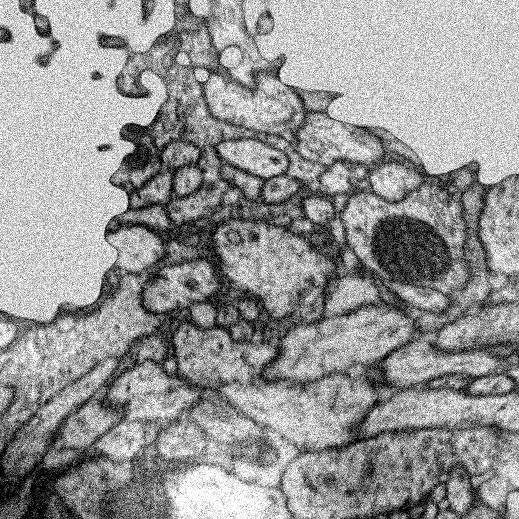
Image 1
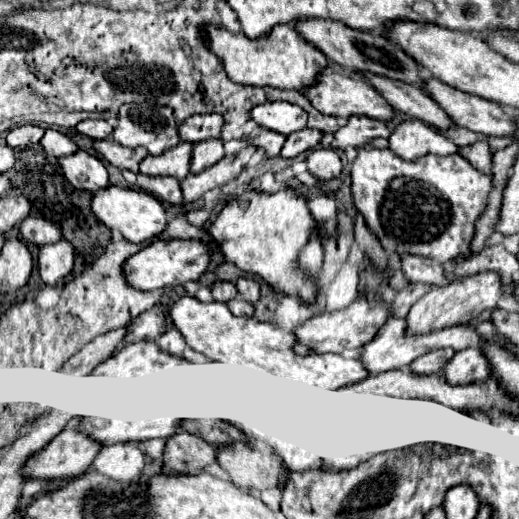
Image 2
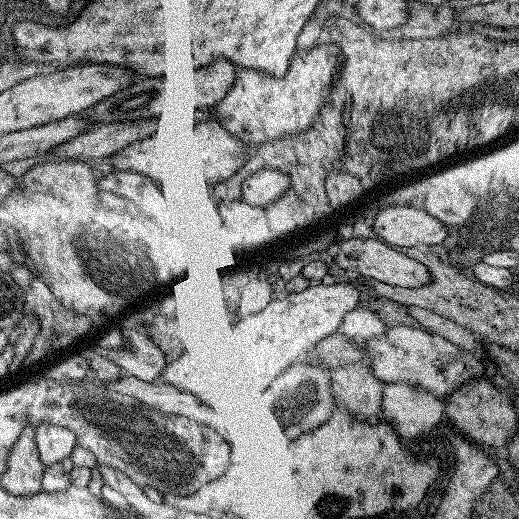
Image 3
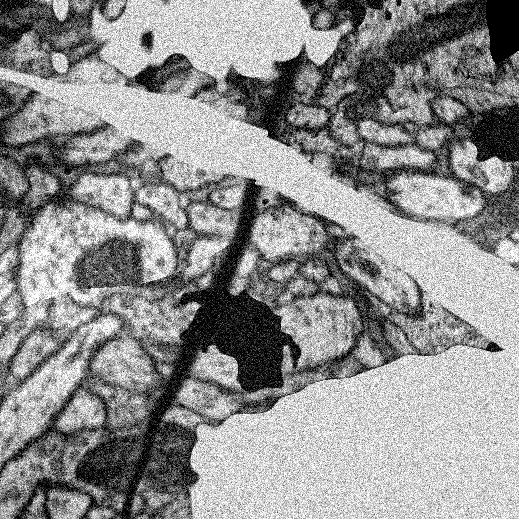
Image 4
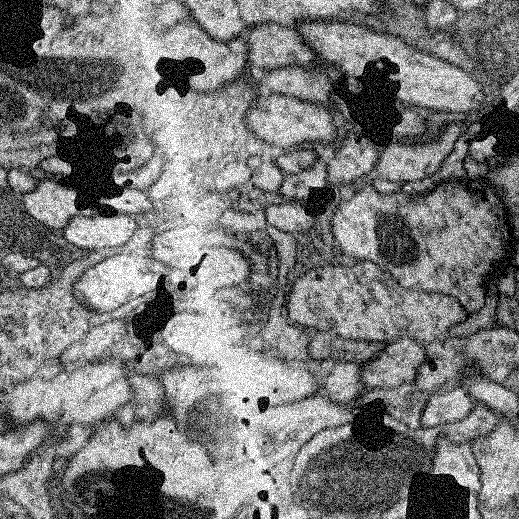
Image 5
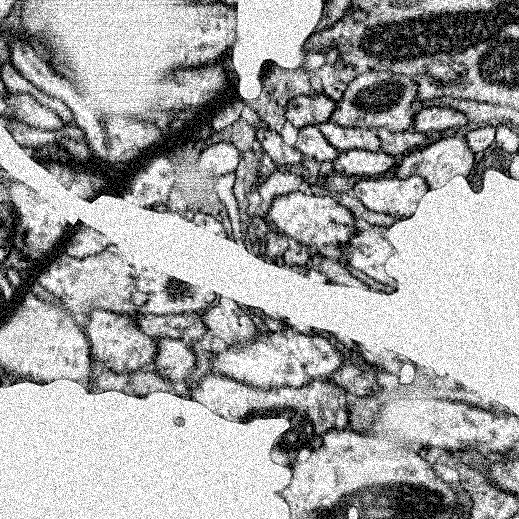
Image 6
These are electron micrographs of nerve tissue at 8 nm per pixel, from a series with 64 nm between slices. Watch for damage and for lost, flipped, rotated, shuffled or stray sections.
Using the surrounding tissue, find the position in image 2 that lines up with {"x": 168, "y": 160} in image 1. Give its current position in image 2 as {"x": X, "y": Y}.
{"x": 190, "y": 133}

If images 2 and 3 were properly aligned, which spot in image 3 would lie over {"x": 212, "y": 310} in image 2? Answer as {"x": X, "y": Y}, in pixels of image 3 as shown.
{"x": 319, "y": 291}

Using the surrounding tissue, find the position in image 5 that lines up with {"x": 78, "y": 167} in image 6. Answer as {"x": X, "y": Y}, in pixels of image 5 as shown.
{"x": 453, "y": 182}

